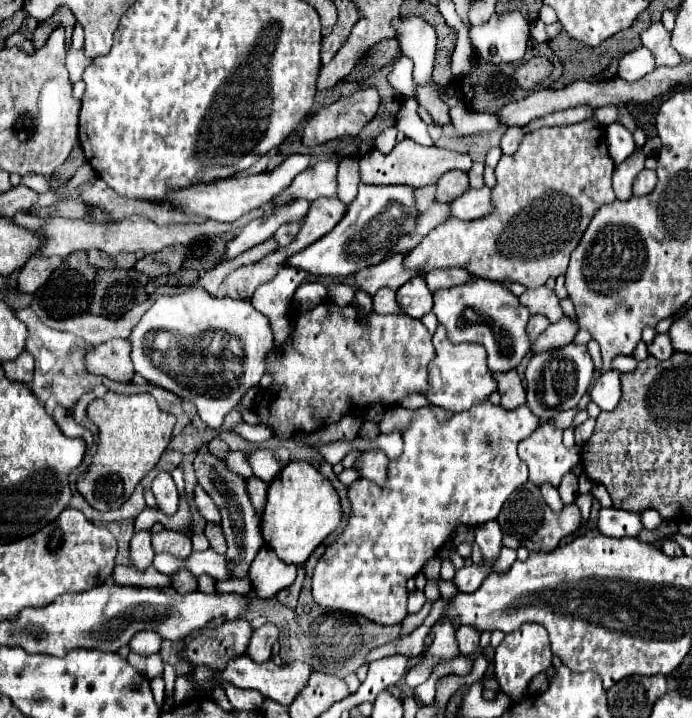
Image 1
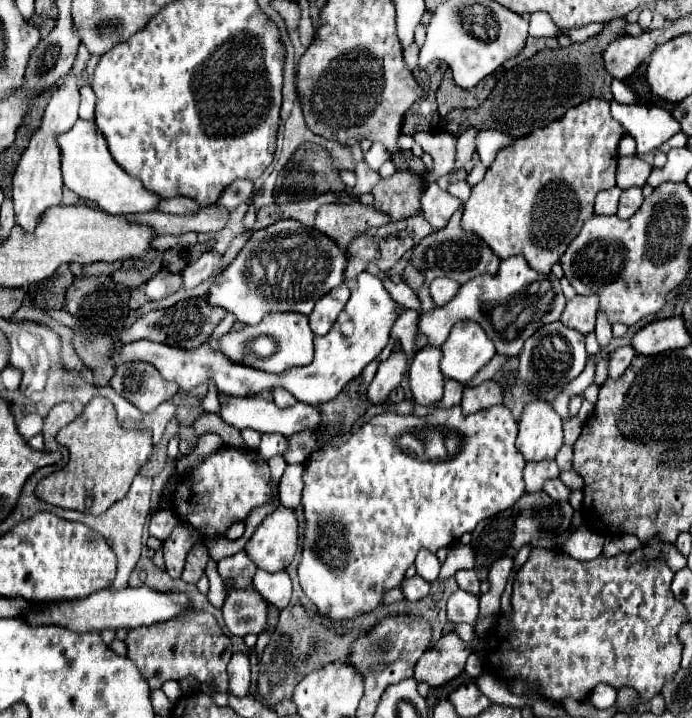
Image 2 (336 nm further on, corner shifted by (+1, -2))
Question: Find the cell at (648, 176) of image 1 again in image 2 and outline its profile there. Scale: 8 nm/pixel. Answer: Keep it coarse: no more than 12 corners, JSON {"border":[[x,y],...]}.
{"border":[[629,187],[621,193],[621,219],[631,217],[643,203],[641,187]]}

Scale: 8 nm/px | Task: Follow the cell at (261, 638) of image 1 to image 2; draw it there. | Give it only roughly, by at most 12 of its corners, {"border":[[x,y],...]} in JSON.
{"border":[[233,653],[229,693],[245,697],[251,685],[249,653]]}

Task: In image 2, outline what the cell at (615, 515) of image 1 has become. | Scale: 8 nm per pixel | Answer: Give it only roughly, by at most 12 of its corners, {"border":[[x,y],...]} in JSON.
{"border":[[561,479],[547,481],[543,491],[555,501],[569,501],[571,487]]}

